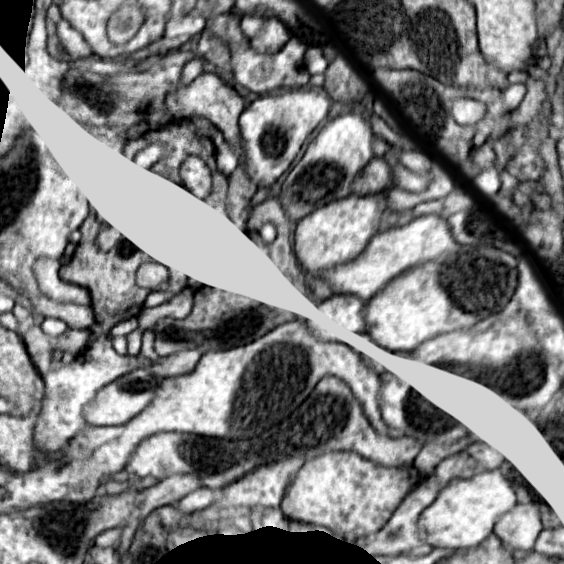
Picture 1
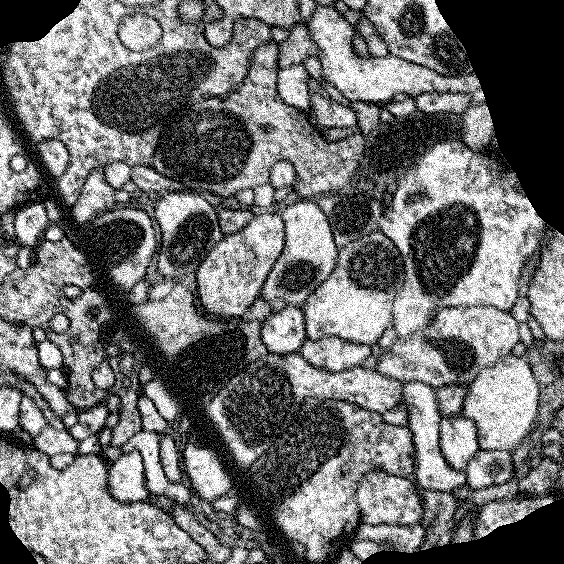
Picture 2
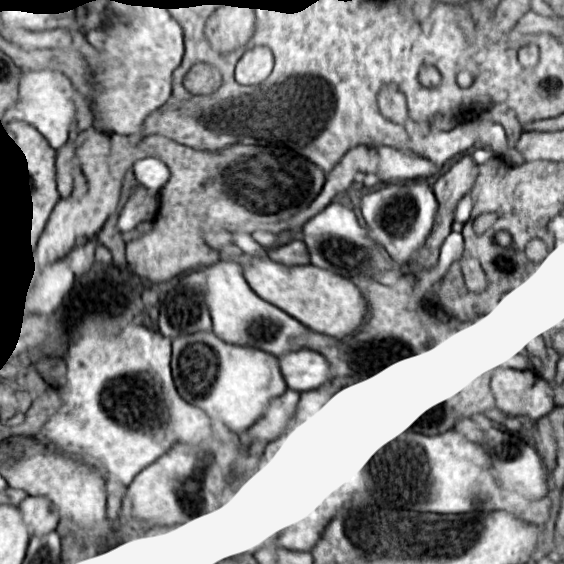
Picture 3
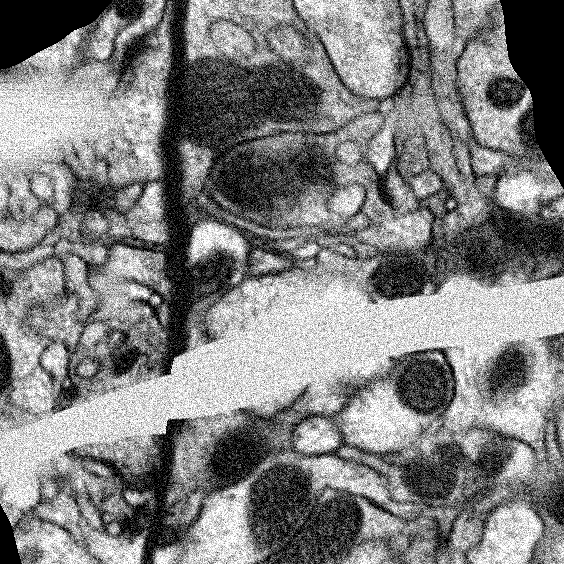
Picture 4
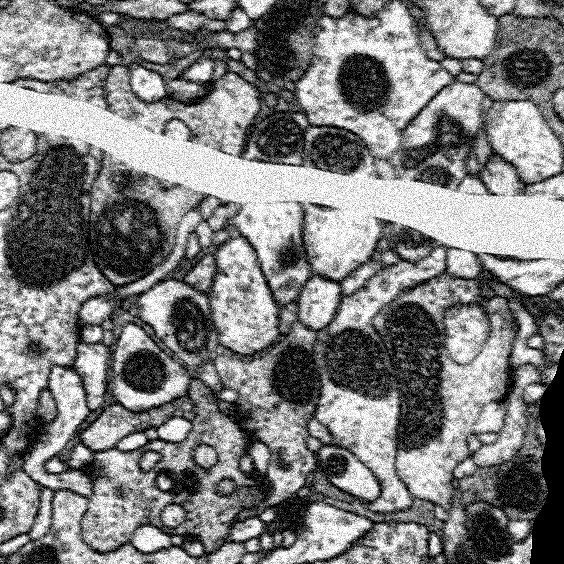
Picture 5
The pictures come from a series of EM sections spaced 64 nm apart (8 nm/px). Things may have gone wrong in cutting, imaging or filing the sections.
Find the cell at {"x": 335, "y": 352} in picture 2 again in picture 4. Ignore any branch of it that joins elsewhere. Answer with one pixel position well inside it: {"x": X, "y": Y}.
{"x": 347, "y": 452}

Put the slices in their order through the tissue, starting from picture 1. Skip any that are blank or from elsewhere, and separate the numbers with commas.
1, 4, 5, 3, 2

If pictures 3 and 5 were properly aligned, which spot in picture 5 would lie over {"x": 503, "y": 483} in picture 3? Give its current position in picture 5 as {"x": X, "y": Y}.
{"x": 369, "y": 455}

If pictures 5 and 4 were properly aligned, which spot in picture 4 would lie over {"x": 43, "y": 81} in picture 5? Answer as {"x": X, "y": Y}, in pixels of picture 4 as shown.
{"x": 326, "y": 54}

